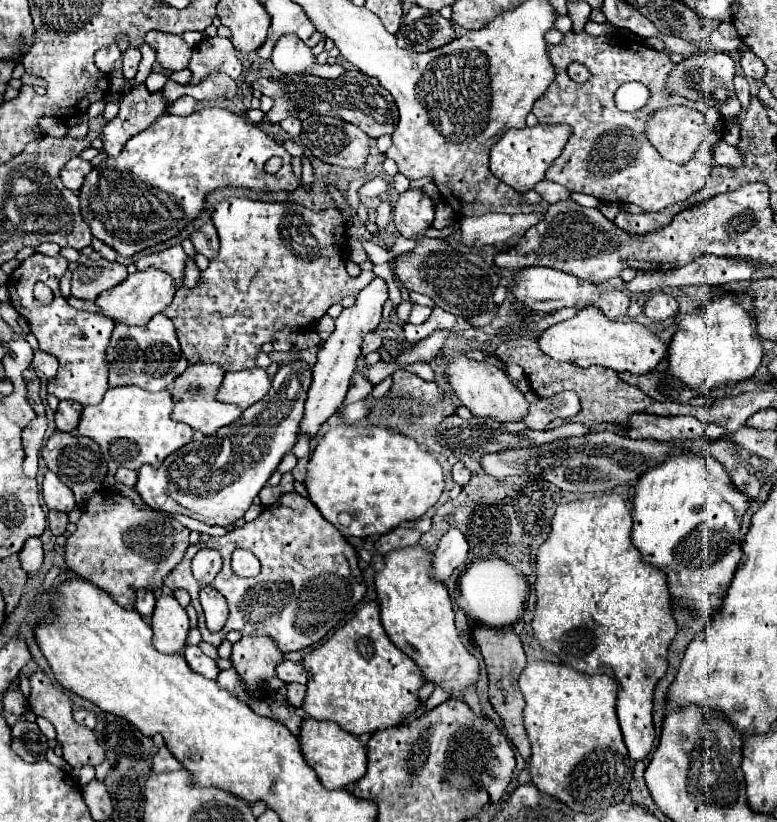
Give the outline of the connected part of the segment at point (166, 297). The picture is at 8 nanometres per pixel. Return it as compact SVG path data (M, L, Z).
M144 270L130 274L120 286L114 286L112 290L100 294L96 298L96 306L100 308L100 314L104 314L114 322L122 322L128 326L144 326L152 320L152 316L162 312L172 302L174 292L176 288L172 278L168 278L168 274L164 274L162 270Z

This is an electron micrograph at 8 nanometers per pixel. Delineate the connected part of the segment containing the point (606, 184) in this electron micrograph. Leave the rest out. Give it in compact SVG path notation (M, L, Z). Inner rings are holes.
M566 32L560 44L548 44L548 56L556 68L556 78L546 90L546 94L534 104L532 112L542 124L568 124L572 126L572 136L564 152L554 160L546 178L566 186L570 192L592 194L600 202L636 204L642 210L658 212L670 204L678 204L690 198L694 192L702 190L706 178L712 170L712 154L696 154L688 164L666 162L654 150L644 134L644 122L650 112L668 106L688 106L704 114L710 122L710 130L722 136L724 124L720 114L702 102L688 100L678 94L670 94L664 88L664 80L676 66L670 54L652 50L640 42L632 42L622 36L590 36L586 32ZM570 62L582 62L592 72L586 84L576 84L566 74ZM624 82L642 82L650 90L650 102L636 112L620 112L614 104L614 92Z

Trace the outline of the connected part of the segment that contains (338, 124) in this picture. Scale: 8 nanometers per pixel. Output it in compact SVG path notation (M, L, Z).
M310 116L302 122L300 134L302 146L320 162L342 166L342 168L362 168L366 166L366 158L370 154L370 136L364 134L358 126L344 122L332 116Z

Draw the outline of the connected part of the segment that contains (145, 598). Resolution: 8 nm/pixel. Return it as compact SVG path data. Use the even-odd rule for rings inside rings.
M138 590L136 592L136 610L144 616L144 618L150 618L152 612L154 612L154 602L156 602L156 596L152 590Z

